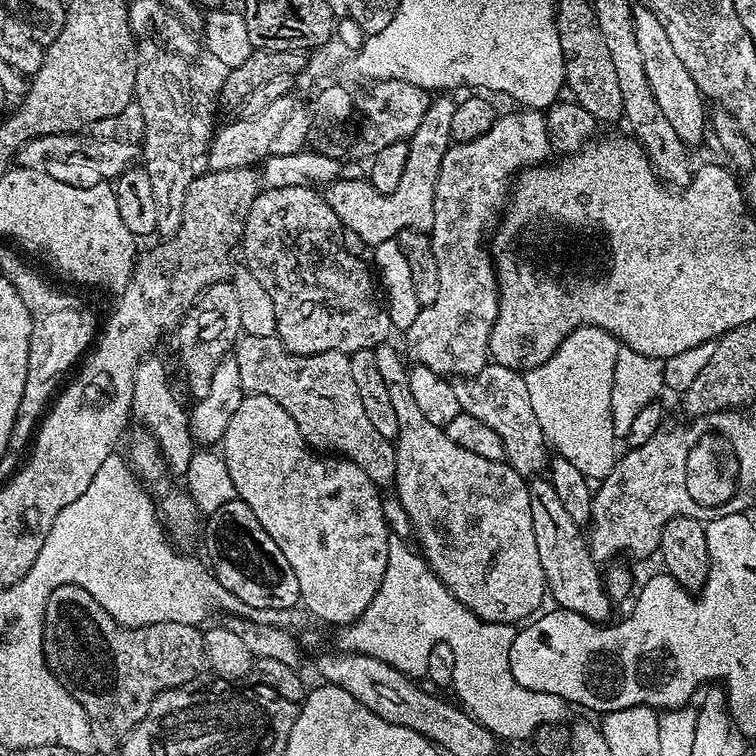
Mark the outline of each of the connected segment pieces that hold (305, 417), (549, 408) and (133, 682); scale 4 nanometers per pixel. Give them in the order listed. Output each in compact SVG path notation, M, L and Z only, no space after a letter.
M241 335L234 345L234 358L238 362L238 370L242 373L242 386L245 393L258 396L269 396L294 418L298 430L304 435L304 441L324 454L335 454L347 458L362 466L366 474L378 486L391 485L395 478L396 450L391 439L383 437L374 428L366 416L358 386L354 384L349 357L342 352L314 352L309 356L301 356L297 352L289 352L283 341L275 335L270 337L254 337Z
M579 328L567 336L556 353L542 362L542 366L524 372L526 390L530 390L530 406L534 406L534 414L538 418L538 426L542 426L544 431L544 439L554 449L556 456L566 458L570 466L582 470L582 474L592 482L606 479L618 459L618 437L610 414L610 394L614 382L614 362L621 346L620 341L606 330Z
M67 584L61 588L54 589L51 598L48 599L46 614L44 615L44 656L52 667L53 672L70 689L72 697L86 710L88 721L90 722L90 730L96 728L96 734L92 737L92 742L95 751L100 754L106 748L111 748L112 751L116 752L112 744L115 744L118 748L121 745L121 743L116 741L116 736L120 736L120 732L124 732L124 728L128 728L128 724L132 724L132 720L136 720L136 716L140 716L140 712L145 713L144 704L148 704L148 700L151 700L153 692L160 691L160 688L164 688L164 685L180 683L180 681L192 676L192 673L196 673L198 666L201 665L200 639L203 637L204 632L197 625L183 624L182 622L166 621L158 622L157 624L147 624L141 628L125 627L123 624L119 624L87 590L79 588L77 584Z

